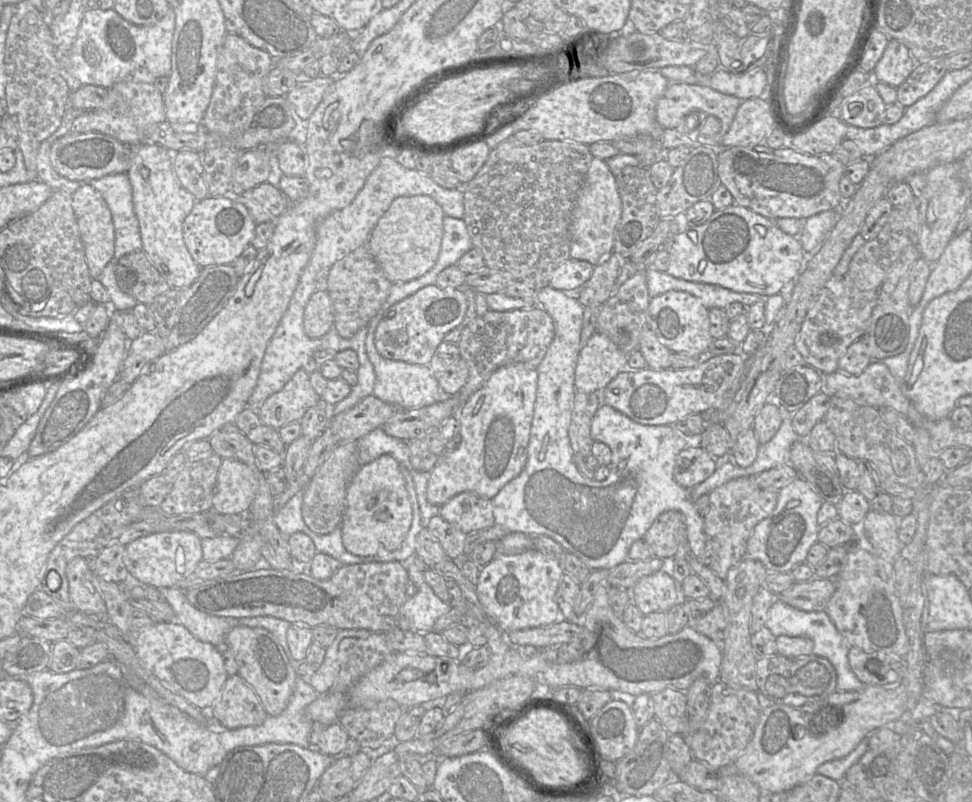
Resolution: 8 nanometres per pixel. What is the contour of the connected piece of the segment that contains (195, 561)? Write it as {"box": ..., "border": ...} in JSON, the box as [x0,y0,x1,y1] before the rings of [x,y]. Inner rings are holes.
{"box":[124,531,203,588],"border":[[[163,531],[139,537],[125,546],[124,563],[130,575],[155,588],[177,587],[203,560],[201,538],[190,531]]]}

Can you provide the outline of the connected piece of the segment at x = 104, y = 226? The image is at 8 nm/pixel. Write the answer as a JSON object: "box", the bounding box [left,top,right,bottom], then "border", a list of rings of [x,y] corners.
{"box":[72,185,115,280],"border":[[[90,185],[81,186],[72,194],[72,208],[84,245],[90,275],[92,279],[97,280],[114,256],[115,232],[111,212],[101,193]]]}

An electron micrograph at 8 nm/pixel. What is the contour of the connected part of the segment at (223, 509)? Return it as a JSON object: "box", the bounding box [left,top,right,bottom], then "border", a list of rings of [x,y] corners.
{"box":[213,459,257,514],"border":[[[222,459],[213,496],[213,511],[220,514],[248,512],[257,490],[255,472],[237,459]]]}

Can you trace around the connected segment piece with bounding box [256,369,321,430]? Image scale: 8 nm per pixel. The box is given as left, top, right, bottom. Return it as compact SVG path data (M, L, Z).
M299 369L281 390L258 406L256 412L265 425L278 430L292 422L299 422L305 412L320 401L311 385L309 373Z

